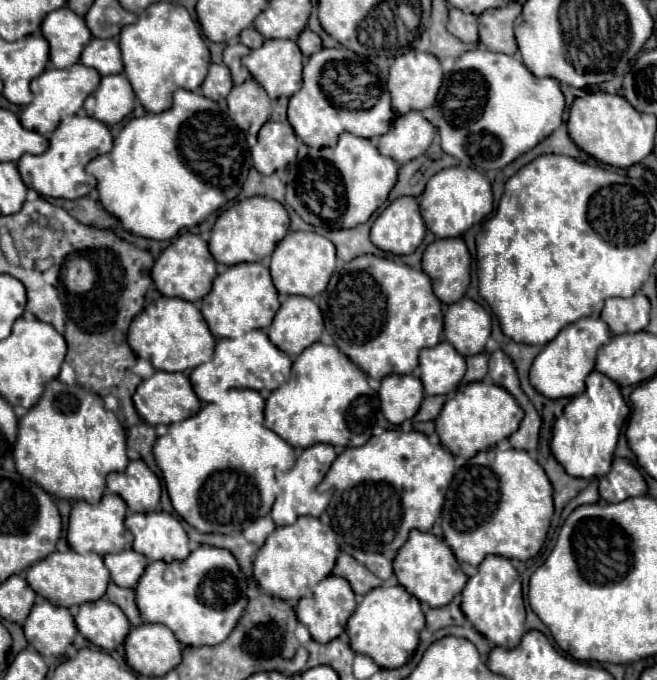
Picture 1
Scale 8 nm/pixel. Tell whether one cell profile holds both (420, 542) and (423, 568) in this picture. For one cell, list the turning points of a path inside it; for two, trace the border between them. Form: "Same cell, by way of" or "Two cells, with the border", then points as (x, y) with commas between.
Same cell, by way of (423, 554)

